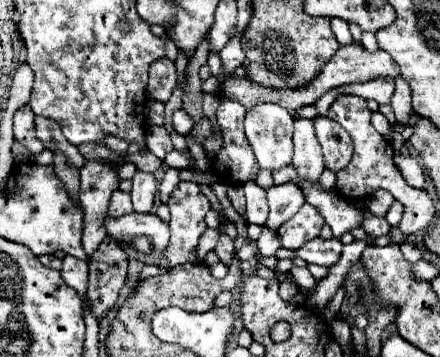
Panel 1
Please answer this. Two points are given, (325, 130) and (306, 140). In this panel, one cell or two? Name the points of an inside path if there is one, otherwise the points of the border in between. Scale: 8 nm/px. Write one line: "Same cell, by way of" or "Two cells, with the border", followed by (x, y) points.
Two cells, with the border (314, 120), (315, 134), (322, 148), (326, 169)

